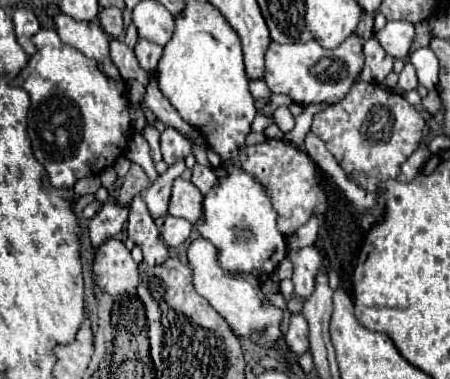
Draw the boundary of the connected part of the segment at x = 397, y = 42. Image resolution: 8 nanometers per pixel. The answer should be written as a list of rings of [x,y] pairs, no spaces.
[[[399,20],[399,22],[387,22],[383,30],[375,32],[375,38],[389,56],[405,60],[413,42],[413,34],[415,34],[413,24]]]

